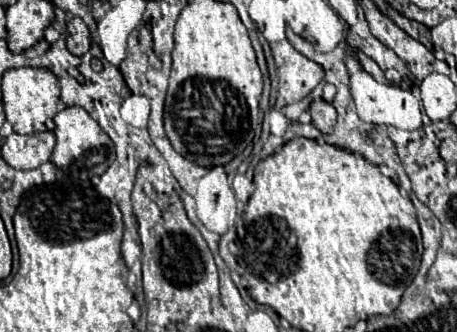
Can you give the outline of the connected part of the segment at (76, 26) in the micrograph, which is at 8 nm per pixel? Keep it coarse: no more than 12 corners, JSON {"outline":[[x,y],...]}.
{"outline":[[70,16],[66,48],[82,56],[90,50],[88,26]]}

